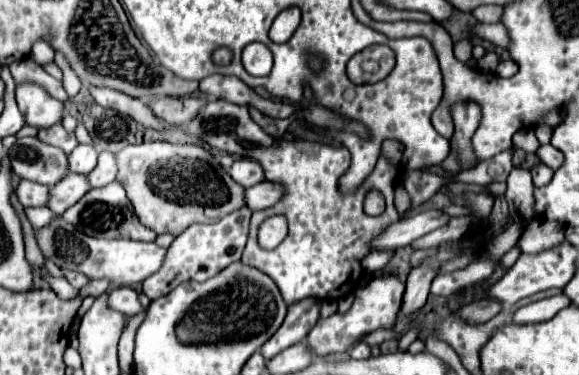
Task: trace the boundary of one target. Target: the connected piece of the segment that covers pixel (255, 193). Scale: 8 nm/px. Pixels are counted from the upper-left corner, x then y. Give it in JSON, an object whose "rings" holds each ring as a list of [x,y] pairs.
{"rings":[[[260,183],[260,185],[252,185],[244,191],[244,203],[248,209],[256,211],[256,209],[266,209],[270,205],[274,205],[280,197],[282,197],[282,189],[280,185],[274,183]]]}

